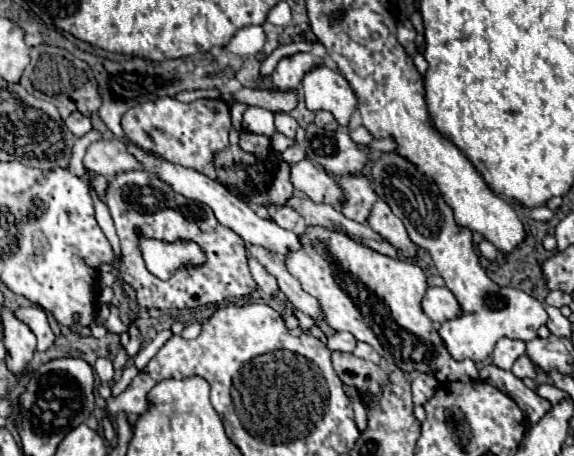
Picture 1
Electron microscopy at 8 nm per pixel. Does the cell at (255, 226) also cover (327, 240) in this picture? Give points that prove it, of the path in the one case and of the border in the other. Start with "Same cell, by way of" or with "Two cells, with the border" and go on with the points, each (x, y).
Two cells, with the border (285, 257), (286, 254), (288, 254), (288, 252), (294, 252), (294, 250), (299, 250), (302, 247), (302, 243), (300, 242), (300, 235)

